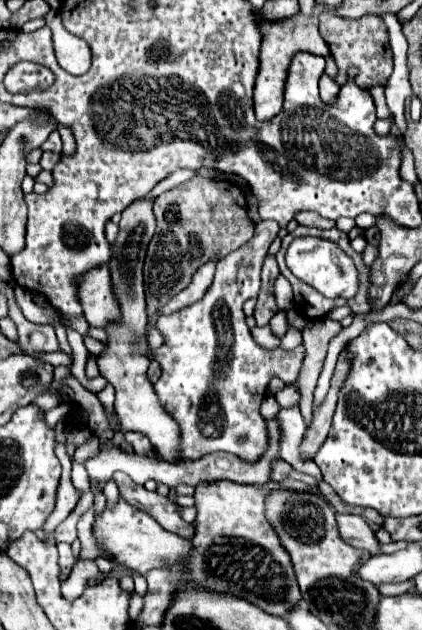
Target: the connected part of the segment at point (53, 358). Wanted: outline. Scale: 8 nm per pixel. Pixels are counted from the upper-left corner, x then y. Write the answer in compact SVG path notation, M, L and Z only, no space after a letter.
M48 352L48 356L38 356L42 362L50 362L52 366L72 366L70 356L64 352Z

